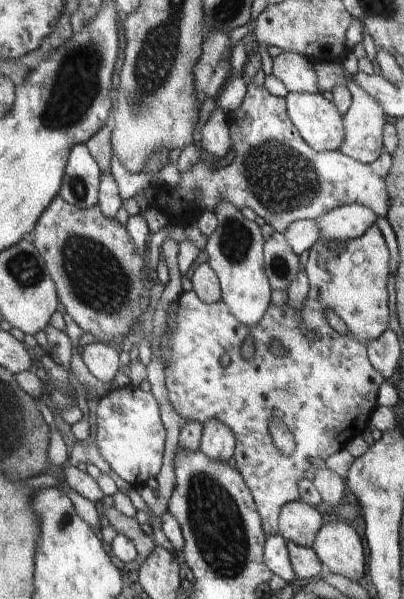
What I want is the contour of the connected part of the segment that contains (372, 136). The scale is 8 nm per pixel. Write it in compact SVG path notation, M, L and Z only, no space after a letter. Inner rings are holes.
M351 80L346 84L351 92L352 104L343 116L344 142L338 151L364 164L378 160L382 151L382 130L385 126L386 112L376 98L364 92Z

